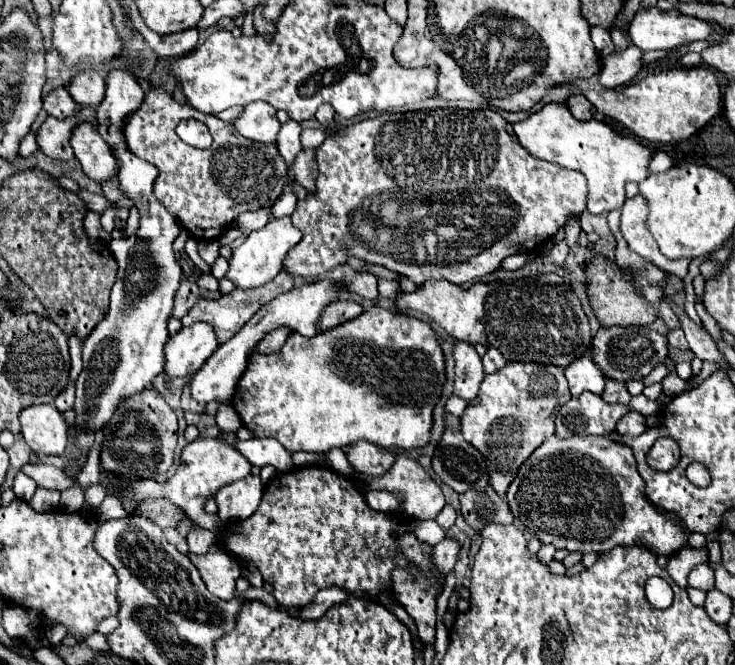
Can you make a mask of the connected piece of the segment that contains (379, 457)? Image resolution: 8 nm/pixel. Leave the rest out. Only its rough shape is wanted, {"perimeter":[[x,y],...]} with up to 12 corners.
{"perimeter":[[360,441],[346,455],[354,469],[384,475],[394,453]]}

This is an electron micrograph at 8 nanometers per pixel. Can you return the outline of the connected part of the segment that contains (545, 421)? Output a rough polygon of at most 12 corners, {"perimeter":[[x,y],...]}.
{"perimeter":[[508,361],[484,375],[460,431],[502,499],[554,435],[564,369]]}

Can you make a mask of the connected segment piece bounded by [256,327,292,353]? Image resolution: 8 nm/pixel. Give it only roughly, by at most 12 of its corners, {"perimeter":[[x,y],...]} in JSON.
{"perimeter":[[288,327],[268,333],[258,343],[256,351],[280,351],[292,329]]}

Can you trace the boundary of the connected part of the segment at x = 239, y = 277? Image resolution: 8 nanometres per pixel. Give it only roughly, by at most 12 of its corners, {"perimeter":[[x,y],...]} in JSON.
{"perimeter":[[288,215],[250,233],[226,277],[242,289],[270,283],[302,233]]}

